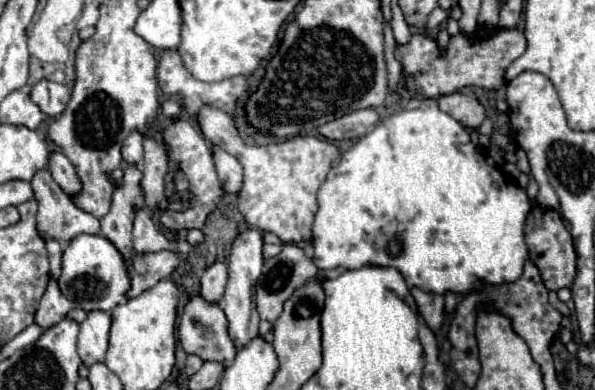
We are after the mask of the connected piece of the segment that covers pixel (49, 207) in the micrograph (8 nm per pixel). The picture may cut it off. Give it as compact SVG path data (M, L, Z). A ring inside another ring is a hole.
M48 170L34 176L32 190L38 202L38 232L46 232L64 242L70 242L78 234L100 232L98 218L80 210L72 200L68 200Z

